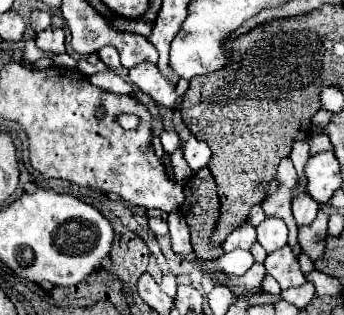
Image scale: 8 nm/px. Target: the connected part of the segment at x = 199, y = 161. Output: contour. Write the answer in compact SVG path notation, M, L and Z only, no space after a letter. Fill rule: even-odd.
M190 136L190 140L184 142L182 148L184 148L184 158L188 166L192 168L192 172L198 172L210 164L212 150L206 146L206 142L198 140L196 136Z

